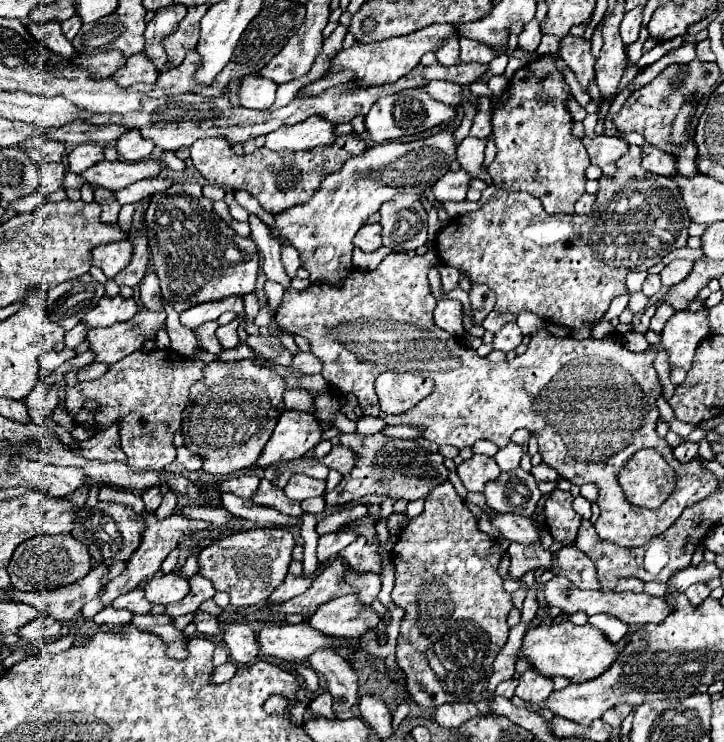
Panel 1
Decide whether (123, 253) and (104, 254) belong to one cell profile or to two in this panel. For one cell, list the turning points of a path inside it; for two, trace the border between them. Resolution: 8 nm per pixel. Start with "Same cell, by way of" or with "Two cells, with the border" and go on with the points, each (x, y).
Same cell, by way of (114, 253)

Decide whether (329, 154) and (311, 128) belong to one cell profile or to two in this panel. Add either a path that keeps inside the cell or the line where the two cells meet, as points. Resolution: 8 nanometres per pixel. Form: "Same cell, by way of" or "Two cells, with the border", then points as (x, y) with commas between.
Two cells, with the border (264, 146), (272, 151), (307, 151), (317, 146), (329, 145), (333, 143), (337, 136)

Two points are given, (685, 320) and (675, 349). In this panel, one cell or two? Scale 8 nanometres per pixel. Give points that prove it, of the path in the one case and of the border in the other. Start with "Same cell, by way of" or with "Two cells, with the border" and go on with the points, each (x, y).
Same cell, by way of (680, 344)

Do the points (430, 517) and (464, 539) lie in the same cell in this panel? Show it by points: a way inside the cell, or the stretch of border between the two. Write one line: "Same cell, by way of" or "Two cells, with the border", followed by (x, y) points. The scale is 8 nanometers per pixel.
Same cell, by way of (451, 519)

